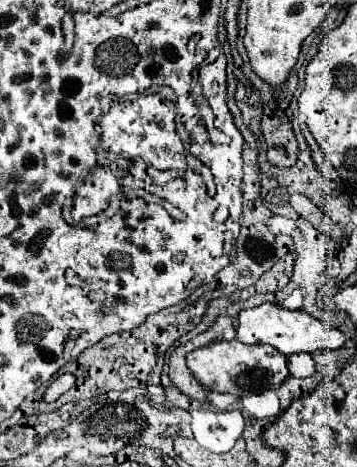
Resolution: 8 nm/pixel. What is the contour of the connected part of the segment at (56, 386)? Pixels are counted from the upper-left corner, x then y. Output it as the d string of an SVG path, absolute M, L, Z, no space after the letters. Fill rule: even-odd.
M65 373L65 375L59 375L55 381L51 381L51 385L47 387L47 391L45 391L45 395L43 395L43 399L47 401L47 403L53 403L53 401L57 401L71 385L75 383L75 377L73 375L69 375L69 373Z

